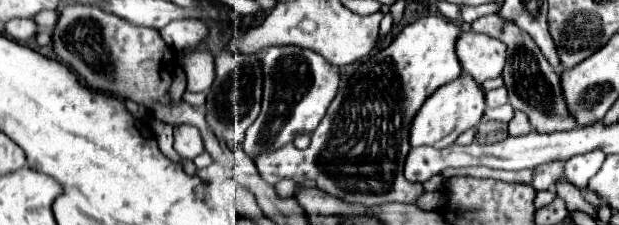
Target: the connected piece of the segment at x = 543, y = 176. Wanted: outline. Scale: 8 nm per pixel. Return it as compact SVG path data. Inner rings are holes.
M553 161L553 163L547 163L547 165L541 165L535 173L535 179L533 179L533 189L551 189L553 187L553 181L557 177L563 175L563 165L561 161Z

